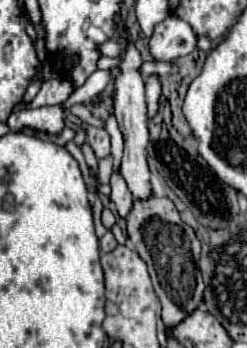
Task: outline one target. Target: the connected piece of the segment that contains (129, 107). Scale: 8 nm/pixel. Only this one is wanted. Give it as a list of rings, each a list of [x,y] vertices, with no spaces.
[[[134,45],[126,49],[122,55],[120,63],[120,73],[116,75],[116,95],[114,95],[114,115],[118,121],[118,127],[124,135],[124,157],[122,157],[122,167],[120,173],[138,201],[148,201],[152,197],[152,187],[150,187],[150,171],[146,163],[146,145],[148,145],[148,117],[146,117],[146,95],[144,95],[144,77],[138,73],[142,59],[140,53]]]

